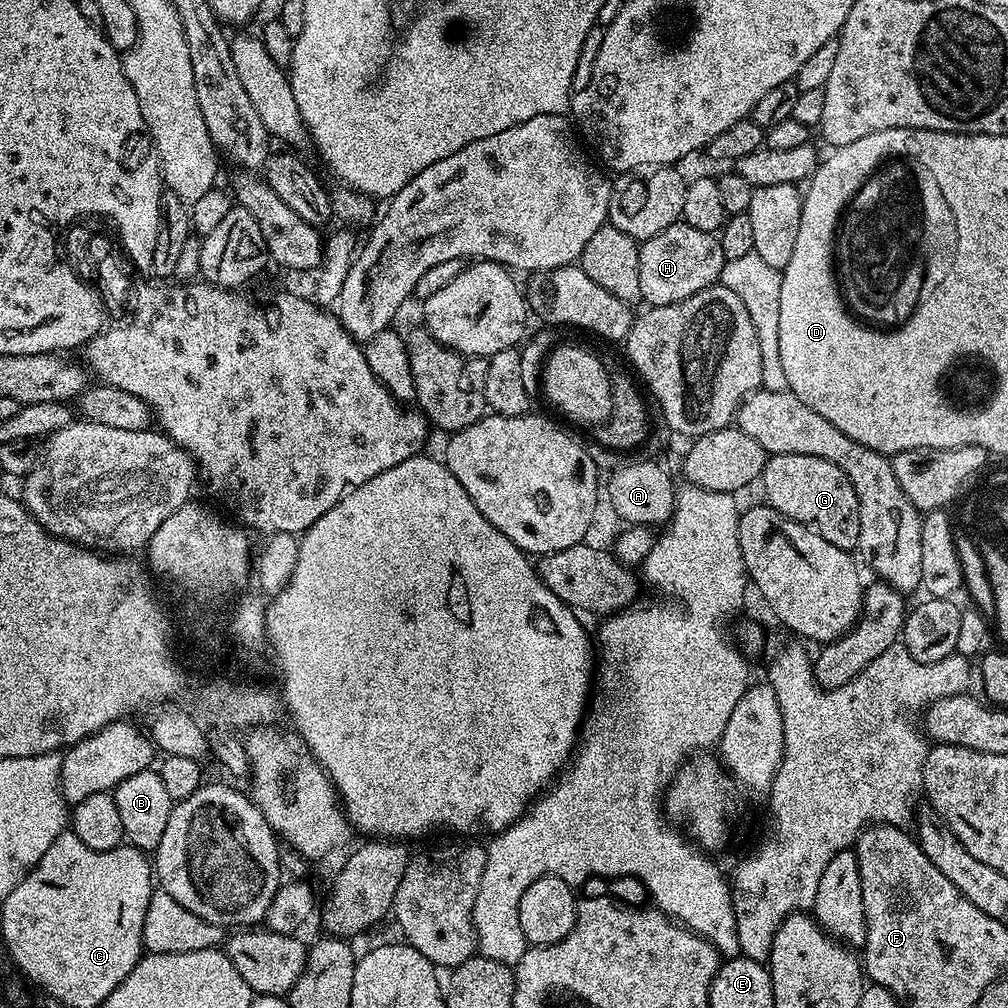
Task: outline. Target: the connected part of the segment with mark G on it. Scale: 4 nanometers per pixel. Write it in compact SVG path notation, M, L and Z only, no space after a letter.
M772 454L764 467L763 484L763 499L778 514L814 530L839 548L852 550L859 545L860 499L848 475L834 462L806 454Z

